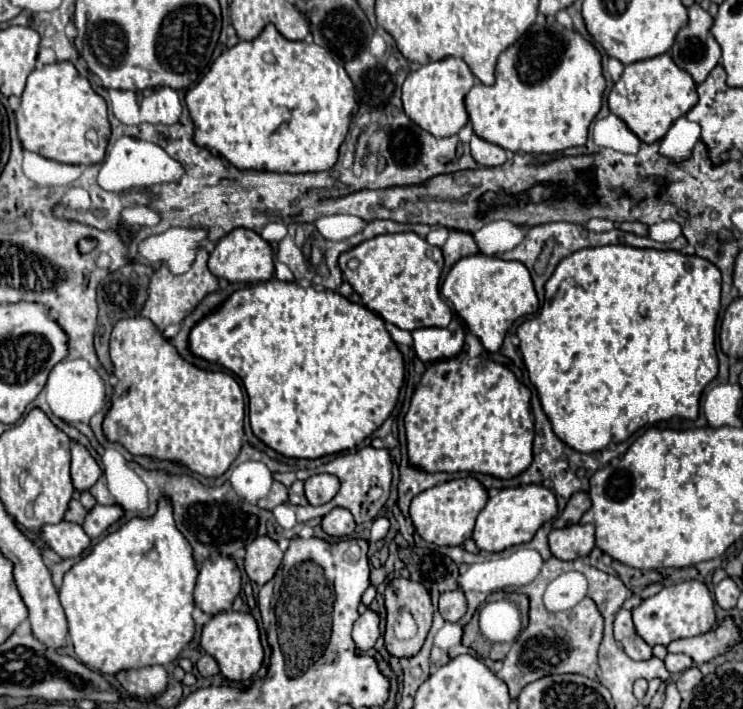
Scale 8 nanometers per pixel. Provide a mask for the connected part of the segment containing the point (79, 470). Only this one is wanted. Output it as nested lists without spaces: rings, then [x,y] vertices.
[[[71,442],[71,480],[75,490],[89,490],[101,476],[101,468],[91,458],[85,446]]]

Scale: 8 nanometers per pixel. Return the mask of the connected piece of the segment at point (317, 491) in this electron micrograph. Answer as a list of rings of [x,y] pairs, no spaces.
[[[317,474],[305,480],[305,496],[311,506],[329,502],[337,490],[339,490],[339,480],[335,480],[335,476],[331,474]]]

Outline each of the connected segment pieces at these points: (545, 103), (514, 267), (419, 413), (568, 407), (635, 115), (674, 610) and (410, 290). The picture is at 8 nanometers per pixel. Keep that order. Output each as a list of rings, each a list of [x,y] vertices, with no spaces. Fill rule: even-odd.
[[[549,18],[545,26],[533,24],[513,46],[509,46],[499,56],[495,84],[475,84],[465,96],[465,108],[473,132],[479,138],[511,152],[553,154],[571,146],[583,146],[587,142],[589,124],[601,108],[603,90],[605,78],[601,74],[601,56],[597,48],[579,32],[563,28]]]
[[[485,254],[461,258],[441,284],[441,294],[451,302],[453,310],[463,318],[469,332],[481,340],[487,352],[501,350],[503,338],[517,318],[539,310],[539,300],[527,268],[515,260],[505,262]]]
[[[467,352],[463,354],[457,354],[449,360],[439,360],[439,362],[433,362],[427,366],[413,398],[411,398],[411,406],[409,406],[409,412],[405,414],[405,436],[407,436],[407,452],[409,452],[409,464],[423,470],[423,472],[481,472],[481,474],[489,474],[489,476],[495,476],[495,478],[501,478],[501,480],[509,480],[509,478],[515,478],[519,474],[523,474],[531,462],[533,462],[533,416],[531,416],[531,392],[527,386],[523,386],[515,374],[511,370],[507,370],[505,366],[485,358],[485,356],[467,356]]]
[[[599,246],[599,248],[583,248],[579,252],[569,254],[559,262],[553,276],[545,284],[545,302],[541,312],[523,322],[517,328],[517,336],[521,340],[519,350],[529,372],[531,382],[539,392],[541,406],[555,428],[555,434],[577,452],[597,452],[607,448],[611,442],[625,442],[631,434],[641,430],[643,426],[651,426],[657,422],[671,420],[675,416],[695,420],[699,414],[699,398],[703,388],[717,376],[717,354],[715,354],[715,324],[719,316],[719,298],[721,298],[722,274],[717,266],[699,256],[685,256],[675,250],[643,250],[631,246]]]
[[[669,54],[655,56],[649,60],[633,62],[625,66],[619,82],[609,92],[609,108],[619,116],[641,142],[653,144],[659,142],[667,128],[681,116],[685,116],[697,104],[695,82],[687,72],[683,72]]]
[[[687,580],[673,586],[665,586],[655,596],[643,600],[637,608],[631,610],[633,624],[637,636],[641,636],[649,646],[669,646],[675,640],[681,638],[693,638],[701,636],[717,626],[717,614],[715,614],[715,602],[711,598],[709,588],[699,580]]]
[[[379,234],[343,252],[339,256],[339,268],[343,270],[343,278],[361,296],[363,304],[385,322],[405,330],[449,326],[453,314],[439,294],[443,256],[437,246],[431,246],[419,234]],[[349,260],[357,260],[357,268],[349,268]]]

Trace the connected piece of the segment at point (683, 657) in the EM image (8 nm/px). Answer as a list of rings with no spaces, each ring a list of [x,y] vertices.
[[[667,654],[665,658],[665,666],[671,674],[681,674],[683,670],[693,666],[693,660],[687,654]]]

